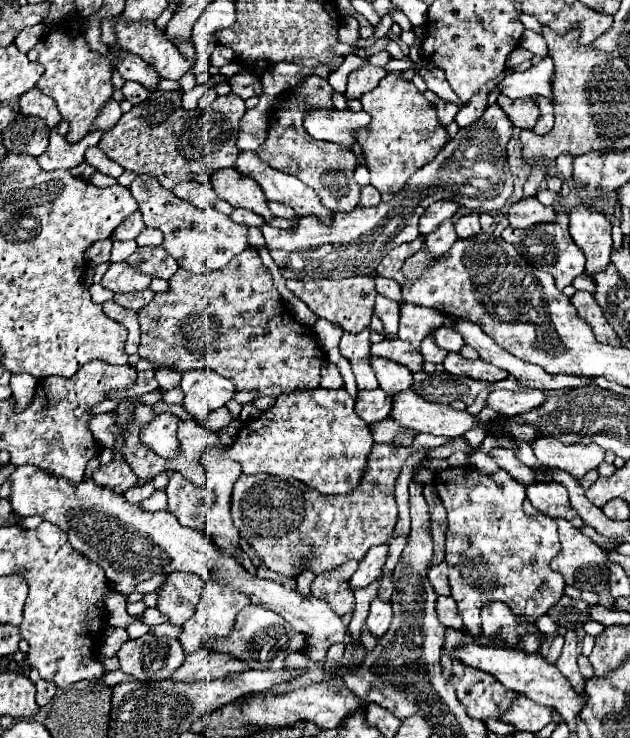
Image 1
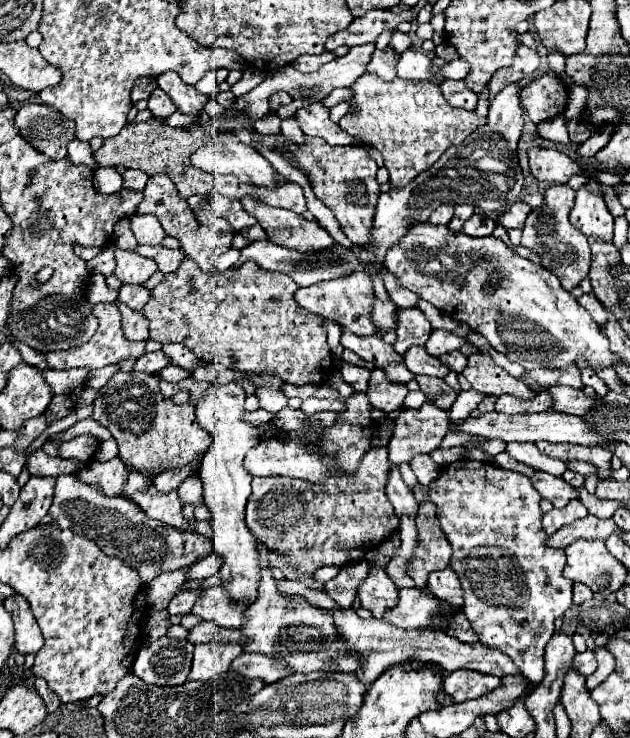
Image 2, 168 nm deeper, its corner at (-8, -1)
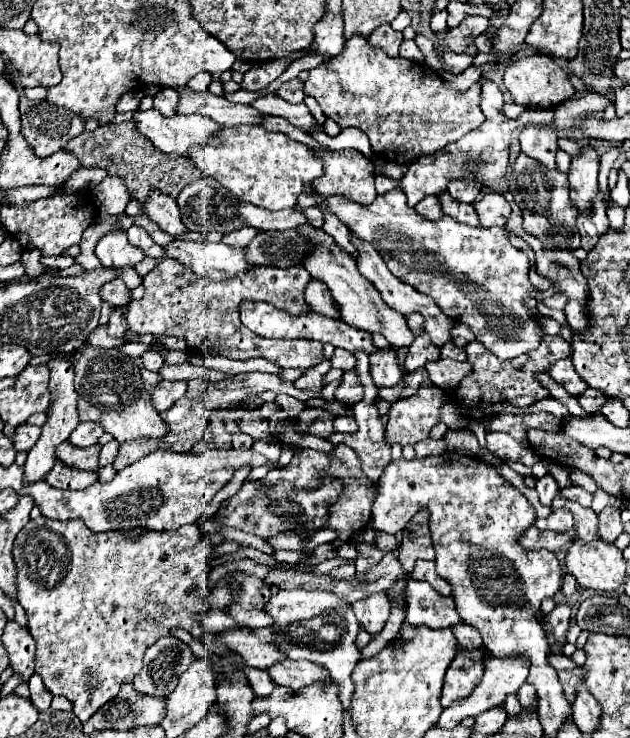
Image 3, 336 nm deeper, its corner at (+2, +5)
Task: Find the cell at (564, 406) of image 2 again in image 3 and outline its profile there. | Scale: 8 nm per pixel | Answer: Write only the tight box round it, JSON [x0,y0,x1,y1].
[578,387,608,413]

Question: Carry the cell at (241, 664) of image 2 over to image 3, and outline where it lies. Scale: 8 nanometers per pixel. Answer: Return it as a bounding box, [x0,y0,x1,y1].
[268,659,330,691]

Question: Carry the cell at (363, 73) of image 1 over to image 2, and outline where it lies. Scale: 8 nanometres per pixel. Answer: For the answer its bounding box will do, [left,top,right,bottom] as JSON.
[366,49,398,81]

